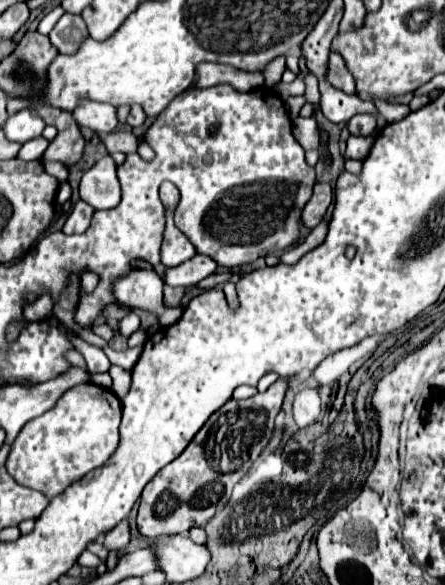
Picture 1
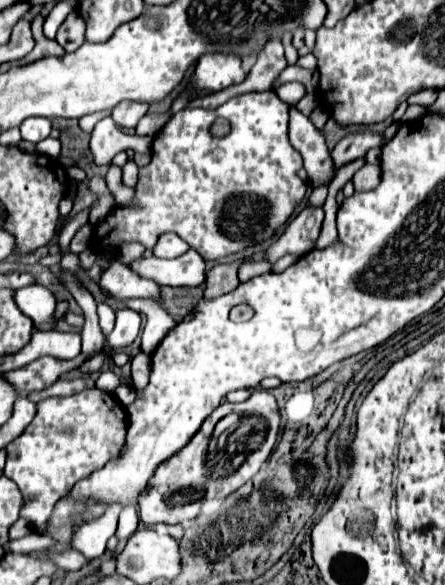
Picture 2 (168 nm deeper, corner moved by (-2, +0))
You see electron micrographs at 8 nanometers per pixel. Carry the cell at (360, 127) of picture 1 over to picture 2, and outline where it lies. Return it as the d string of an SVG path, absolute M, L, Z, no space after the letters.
M363 130L363 132L357 132L357 134L349 134L345 136L343 140L337 142L337 146L331 150L331 158L333 158L333 164L335 168L339 170L341 166L357 160L357 158L363 158L367 154L369 148L375 148L381 144L381 136L375 134L375 132L369 132L369 130Z

